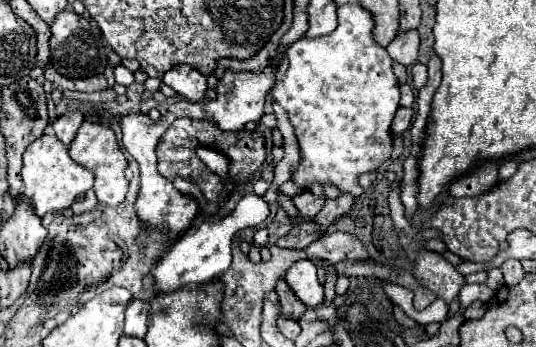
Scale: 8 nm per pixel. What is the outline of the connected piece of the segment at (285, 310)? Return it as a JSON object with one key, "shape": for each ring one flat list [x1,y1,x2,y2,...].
{"shape":[[284,278,276,284,274,290,276,290,278,300,280,300,280,306,282,306,282,316,288,316,292,320,298,320,308,310,308,306,296,298,296,294,292,292,292,288,288,286,288,282]]}

